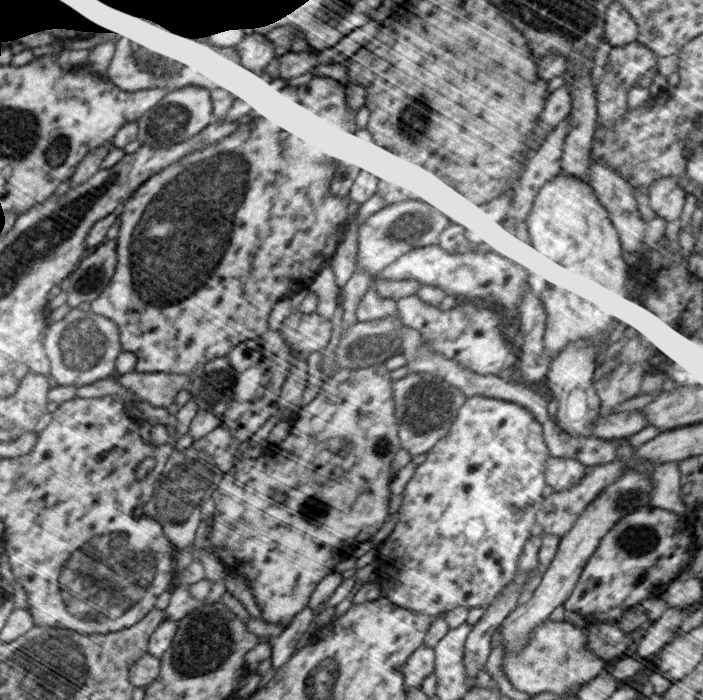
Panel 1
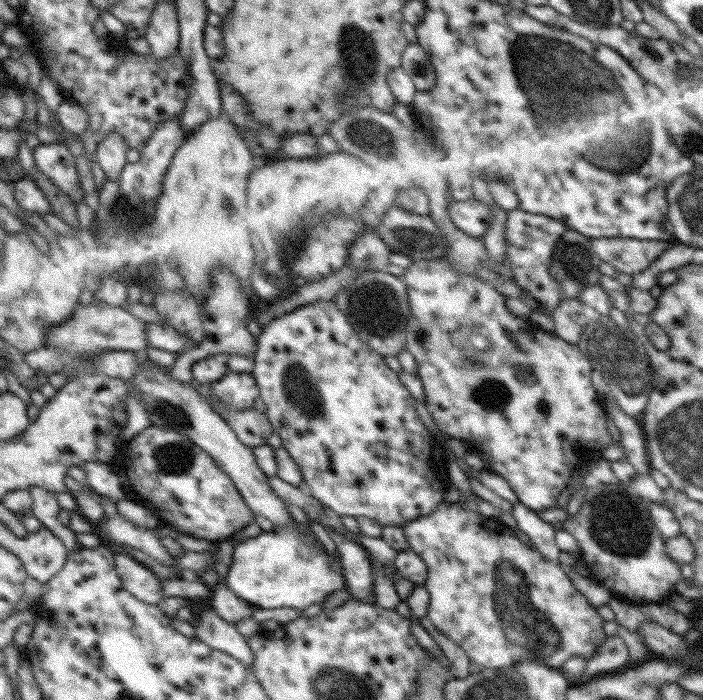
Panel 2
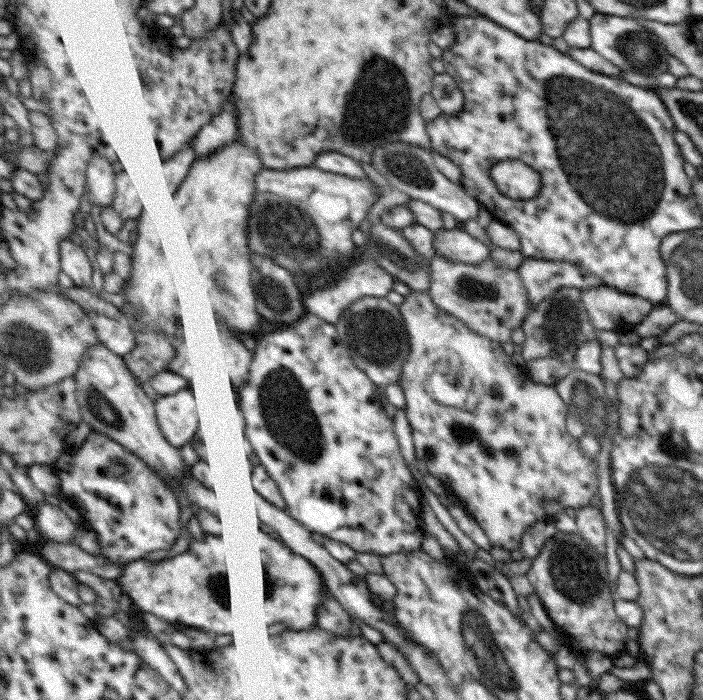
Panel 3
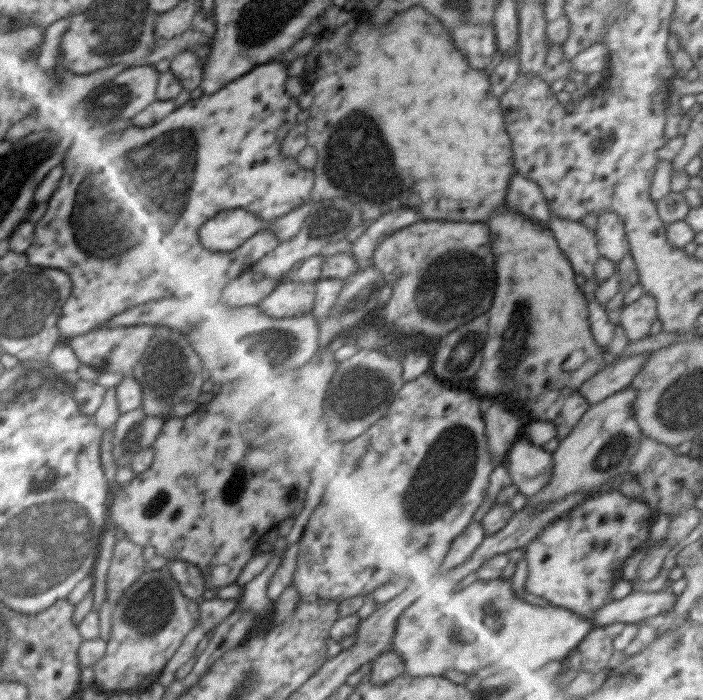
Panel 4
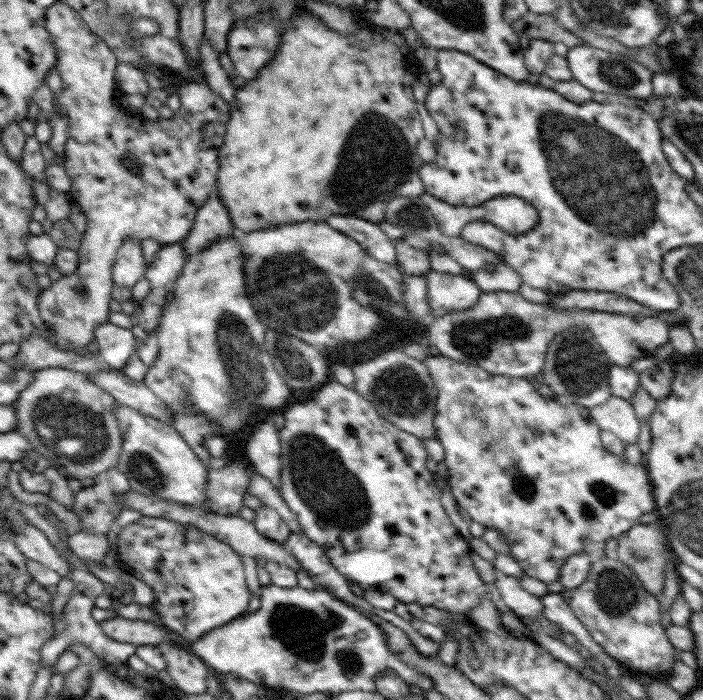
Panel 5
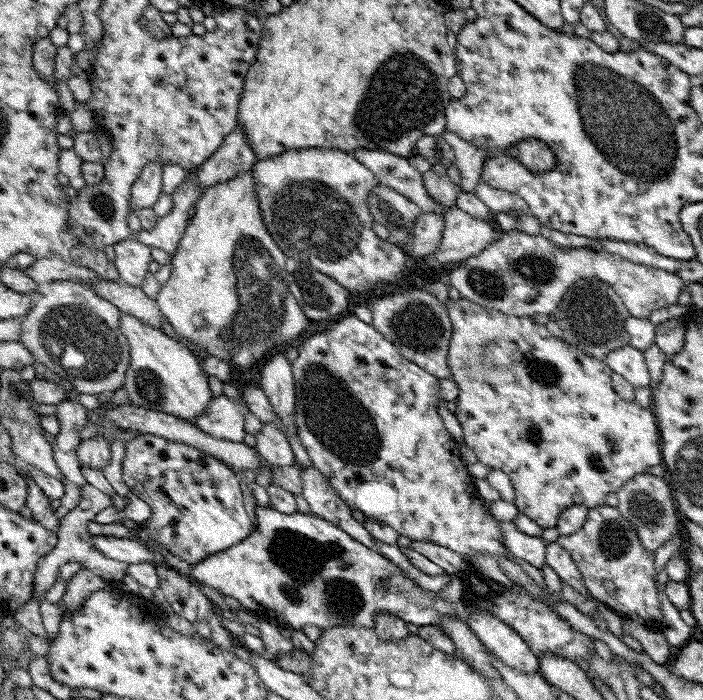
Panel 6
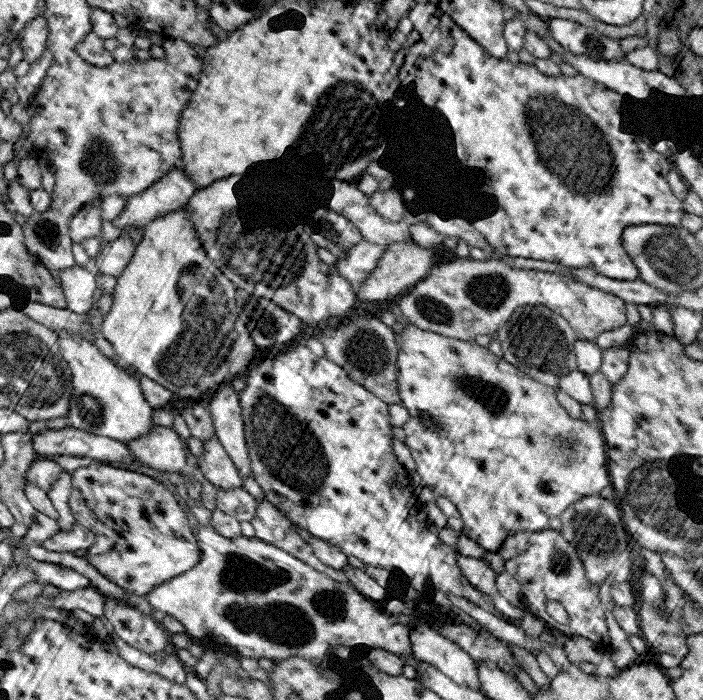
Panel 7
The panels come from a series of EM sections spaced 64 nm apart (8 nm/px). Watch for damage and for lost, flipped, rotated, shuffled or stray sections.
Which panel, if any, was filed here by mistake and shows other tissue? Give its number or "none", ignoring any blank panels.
none

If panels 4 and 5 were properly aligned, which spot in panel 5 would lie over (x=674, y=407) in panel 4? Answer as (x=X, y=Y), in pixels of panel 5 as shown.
(x=85, y=435)

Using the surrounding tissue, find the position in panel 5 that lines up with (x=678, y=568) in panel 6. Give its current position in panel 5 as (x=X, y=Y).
(x=681, y=616)

